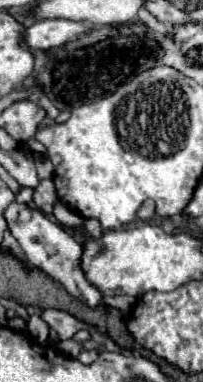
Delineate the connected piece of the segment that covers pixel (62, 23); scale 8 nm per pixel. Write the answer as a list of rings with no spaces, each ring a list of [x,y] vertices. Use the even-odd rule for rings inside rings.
[[[36,20],[26,32],[24,32],[24,42],[32,50],[50,50],[56,46],[62,46],[80,34],[84,34],[84,24],[74,22],[74,20]]]

